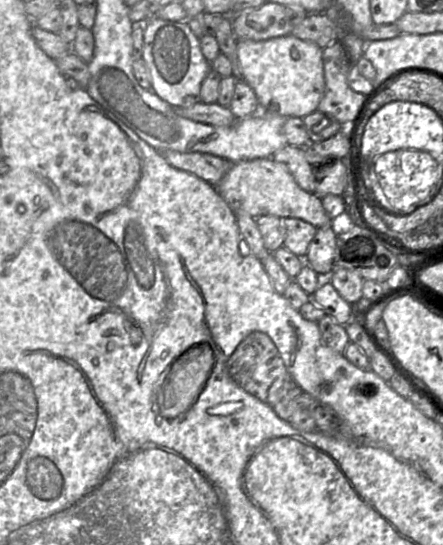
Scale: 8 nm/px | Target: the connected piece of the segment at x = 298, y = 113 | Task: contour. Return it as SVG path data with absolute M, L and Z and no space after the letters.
M291 34L263 41L237 40L237 56L245 82L267 114L303 118L318 110L324 96L323 49Z

